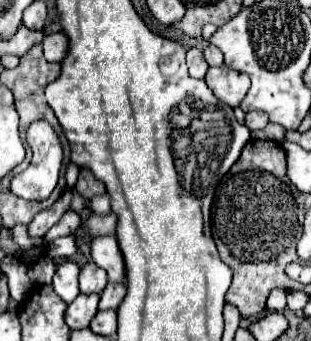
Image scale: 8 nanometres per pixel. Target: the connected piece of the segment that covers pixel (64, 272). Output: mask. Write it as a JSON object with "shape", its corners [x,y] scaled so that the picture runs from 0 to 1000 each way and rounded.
{"shape":[[[203,768],[190,774],[177,809],[170,809],[170,845],[190,862],[190,874],[215,891],[228,891],[254,868],[254,780],[241,768]]]}

